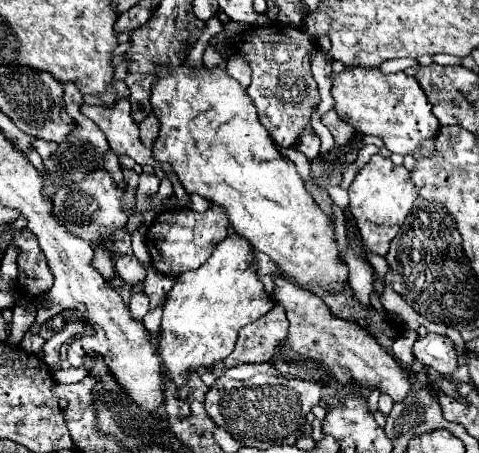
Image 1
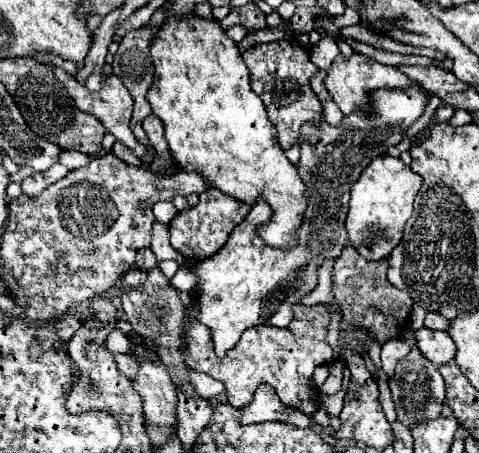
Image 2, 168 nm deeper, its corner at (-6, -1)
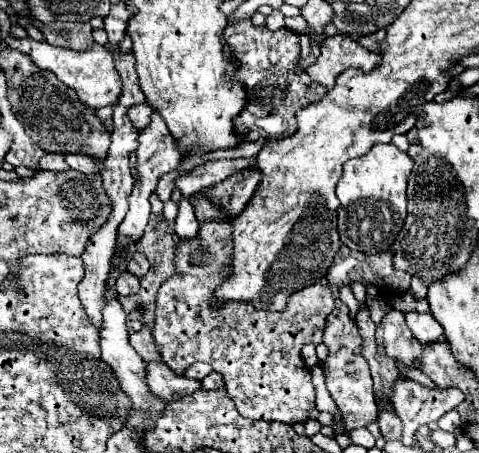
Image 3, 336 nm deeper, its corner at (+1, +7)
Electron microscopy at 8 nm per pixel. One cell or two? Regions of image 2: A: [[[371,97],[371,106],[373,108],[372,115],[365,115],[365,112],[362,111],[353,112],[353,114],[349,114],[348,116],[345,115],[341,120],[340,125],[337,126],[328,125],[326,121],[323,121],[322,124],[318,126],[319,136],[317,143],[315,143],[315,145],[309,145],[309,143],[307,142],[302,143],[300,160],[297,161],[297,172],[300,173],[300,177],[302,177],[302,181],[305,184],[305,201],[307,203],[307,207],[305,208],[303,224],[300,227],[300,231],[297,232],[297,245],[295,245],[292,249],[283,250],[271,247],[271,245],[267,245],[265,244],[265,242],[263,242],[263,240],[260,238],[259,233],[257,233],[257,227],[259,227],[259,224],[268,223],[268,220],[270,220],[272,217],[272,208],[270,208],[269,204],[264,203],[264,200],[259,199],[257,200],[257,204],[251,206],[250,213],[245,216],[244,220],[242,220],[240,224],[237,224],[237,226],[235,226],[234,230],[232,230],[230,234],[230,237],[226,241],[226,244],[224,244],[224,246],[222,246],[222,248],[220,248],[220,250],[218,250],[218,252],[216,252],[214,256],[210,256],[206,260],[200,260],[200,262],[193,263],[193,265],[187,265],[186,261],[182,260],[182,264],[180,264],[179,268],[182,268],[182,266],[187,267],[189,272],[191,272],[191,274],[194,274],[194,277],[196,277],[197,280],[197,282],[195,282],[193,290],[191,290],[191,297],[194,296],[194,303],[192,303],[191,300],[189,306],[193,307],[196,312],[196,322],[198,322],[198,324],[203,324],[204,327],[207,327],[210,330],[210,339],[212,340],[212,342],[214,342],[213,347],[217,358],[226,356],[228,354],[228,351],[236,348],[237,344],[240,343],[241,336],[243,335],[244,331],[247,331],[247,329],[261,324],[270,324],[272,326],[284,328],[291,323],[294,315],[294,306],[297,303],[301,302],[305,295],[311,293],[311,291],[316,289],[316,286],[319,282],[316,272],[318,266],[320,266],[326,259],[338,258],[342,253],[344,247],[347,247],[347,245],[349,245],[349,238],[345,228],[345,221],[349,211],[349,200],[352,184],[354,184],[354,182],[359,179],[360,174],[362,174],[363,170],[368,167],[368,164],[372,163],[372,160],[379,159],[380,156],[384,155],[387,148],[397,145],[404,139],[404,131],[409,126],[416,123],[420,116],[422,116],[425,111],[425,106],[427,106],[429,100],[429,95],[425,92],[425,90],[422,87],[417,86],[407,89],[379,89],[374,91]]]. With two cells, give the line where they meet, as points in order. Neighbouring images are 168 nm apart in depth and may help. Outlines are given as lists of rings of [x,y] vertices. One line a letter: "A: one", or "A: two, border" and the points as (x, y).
A: one

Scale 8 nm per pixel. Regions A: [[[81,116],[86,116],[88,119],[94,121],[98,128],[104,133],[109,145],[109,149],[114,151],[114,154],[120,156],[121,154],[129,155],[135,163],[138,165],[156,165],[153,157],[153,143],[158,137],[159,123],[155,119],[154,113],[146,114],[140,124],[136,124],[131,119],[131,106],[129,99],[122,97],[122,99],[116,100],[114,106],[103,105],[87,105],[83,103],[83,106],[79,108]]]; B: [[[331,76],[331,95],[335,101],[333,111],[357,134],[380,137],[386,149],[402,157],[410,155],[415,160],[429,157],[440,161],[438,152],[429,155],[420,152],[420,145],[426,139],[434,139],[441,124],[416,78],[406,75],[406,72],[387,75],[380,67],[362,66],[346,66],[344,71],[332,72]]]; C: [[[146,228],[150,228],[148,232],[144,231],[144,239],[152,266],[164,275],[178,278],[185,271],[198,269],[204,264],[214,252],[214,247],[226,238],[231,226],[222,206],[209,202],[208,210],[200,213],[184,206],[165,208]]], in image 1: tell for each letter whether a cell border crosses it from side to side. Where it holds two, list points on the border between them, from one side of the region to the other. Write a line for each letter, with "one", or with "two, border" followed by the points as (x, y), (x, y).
A: two, border (138, 124), (139, 139), (144, 145), (151, 148)
B: one
C: one

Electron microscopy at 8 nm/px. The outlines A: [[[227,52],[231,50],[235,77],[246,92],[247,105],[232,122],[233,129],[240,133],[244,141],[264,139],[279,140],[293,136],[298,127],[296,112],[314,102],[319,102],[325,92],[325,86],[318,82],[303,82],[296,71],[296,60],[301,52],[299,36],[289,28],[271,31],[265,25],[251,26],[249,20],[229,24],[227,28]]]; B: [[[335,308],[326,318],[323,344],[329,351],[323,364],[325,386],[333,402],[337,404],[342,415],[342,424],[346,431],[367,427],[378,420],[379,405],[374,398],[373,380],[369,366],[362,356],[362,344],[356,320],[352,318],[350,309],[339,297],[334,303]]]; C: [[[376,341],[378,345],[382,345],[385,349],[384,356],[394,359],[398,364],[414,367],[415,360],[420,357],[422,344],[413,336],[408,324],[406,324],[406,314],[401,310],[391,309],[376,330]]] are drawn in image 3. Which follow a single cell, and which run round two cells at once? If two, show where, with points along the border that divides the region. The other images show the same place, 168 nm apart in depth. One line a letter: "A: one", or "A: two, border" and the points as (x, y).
A: one
B: one
C: one

